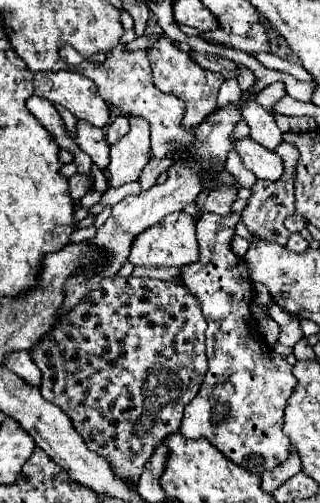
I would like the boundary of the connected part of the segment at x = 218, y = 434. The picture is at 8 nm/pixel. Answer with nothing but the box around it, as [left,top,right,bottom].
[178,213,296,475]

